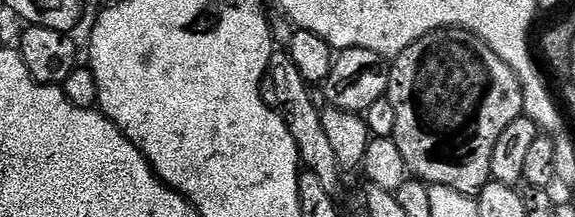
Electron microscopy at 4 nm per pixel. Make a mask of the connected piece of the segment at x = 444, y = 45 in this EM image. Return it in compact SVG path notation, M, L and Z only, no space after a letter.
M442 28L438 32L429 32L424 38L420 38L412 46L408 46L399 54L393 57L390 64L390 90L388 93L388 105L394 111L394 132L392 138L396 146L400 146L400 154L404 154L404 162L409 166L411 173L417 179L432 185L448 186L465 196L477 197L479 192L484 190L484 186L491 183L492 177L492 150L496 150L496 142L500 134L504 134L504 129L524 112L524 94L522 93L522 83L518 81L518 75L490 49L483 40L474 32L466 32L463 28Z

